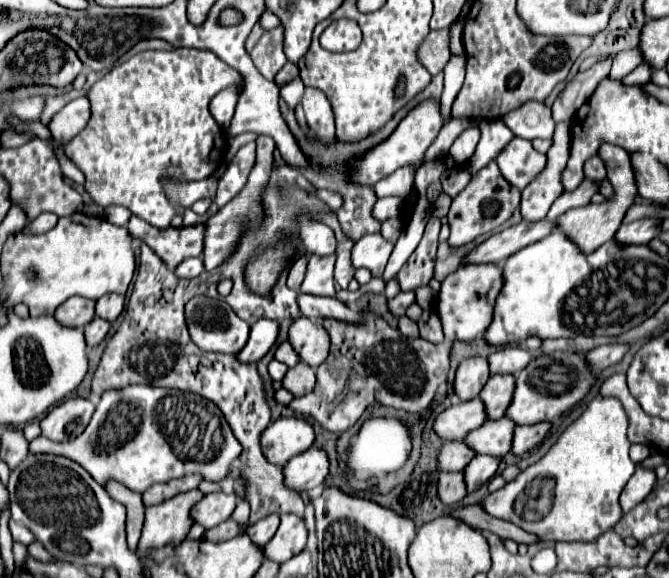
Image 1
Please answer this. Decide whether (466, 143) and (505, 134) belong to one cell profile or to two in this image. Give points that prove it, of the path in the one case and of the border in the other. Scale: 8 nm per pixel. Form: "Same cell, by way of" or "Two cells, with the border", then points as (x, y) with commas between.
Two cells, with the border (464, 167), (473, 156), (477, 144), (481, 139), (481, 131), (478, 126), (478, 123)

